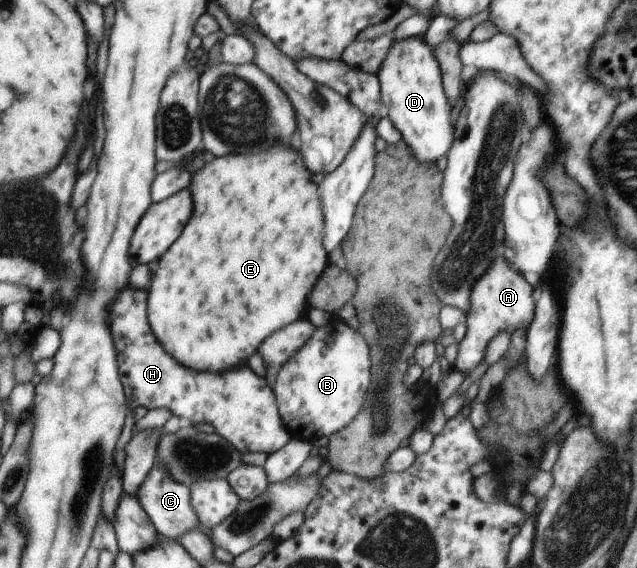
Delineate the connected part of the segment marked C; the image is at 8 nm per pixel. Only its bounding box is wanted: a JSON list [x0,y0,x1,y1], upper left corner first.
[137,464,198,540]

